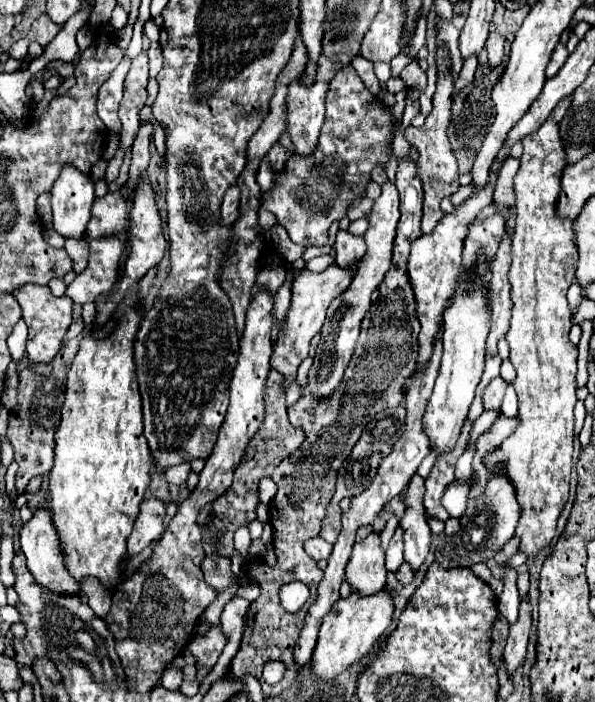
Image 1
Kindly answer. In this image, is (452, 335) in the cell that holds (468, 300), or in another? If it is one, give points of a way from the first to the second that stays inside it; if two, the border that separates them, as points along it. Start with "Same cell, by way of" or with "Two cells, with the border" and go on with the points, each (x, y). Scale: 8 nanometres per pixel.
Same cell, by way of (457, 318)

